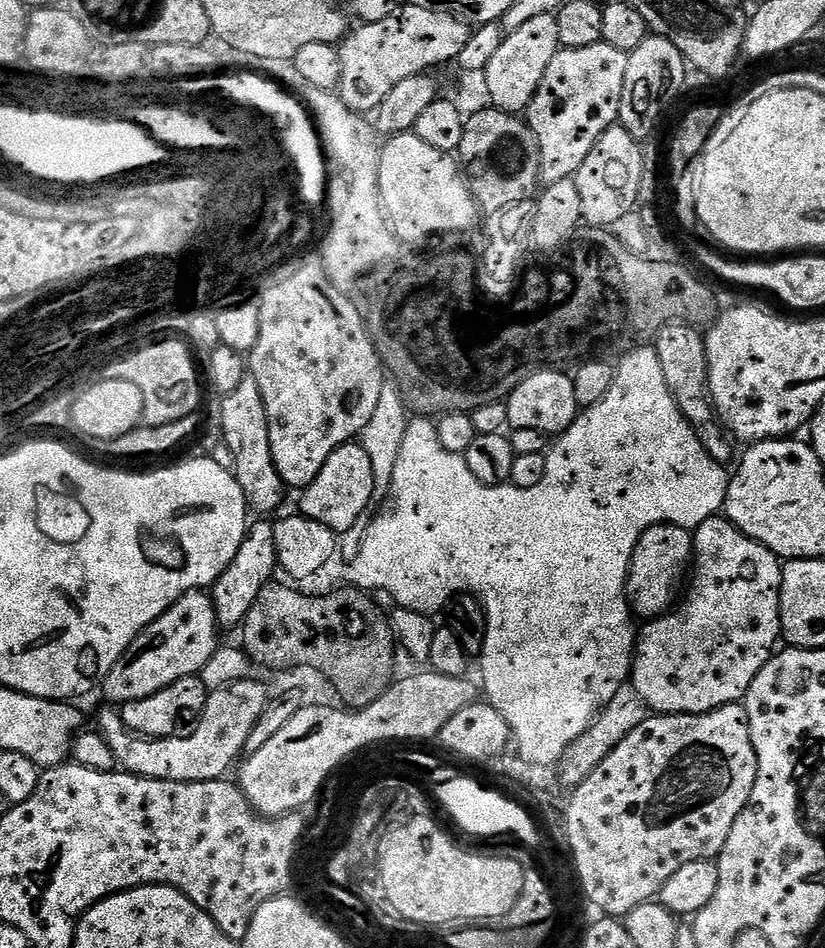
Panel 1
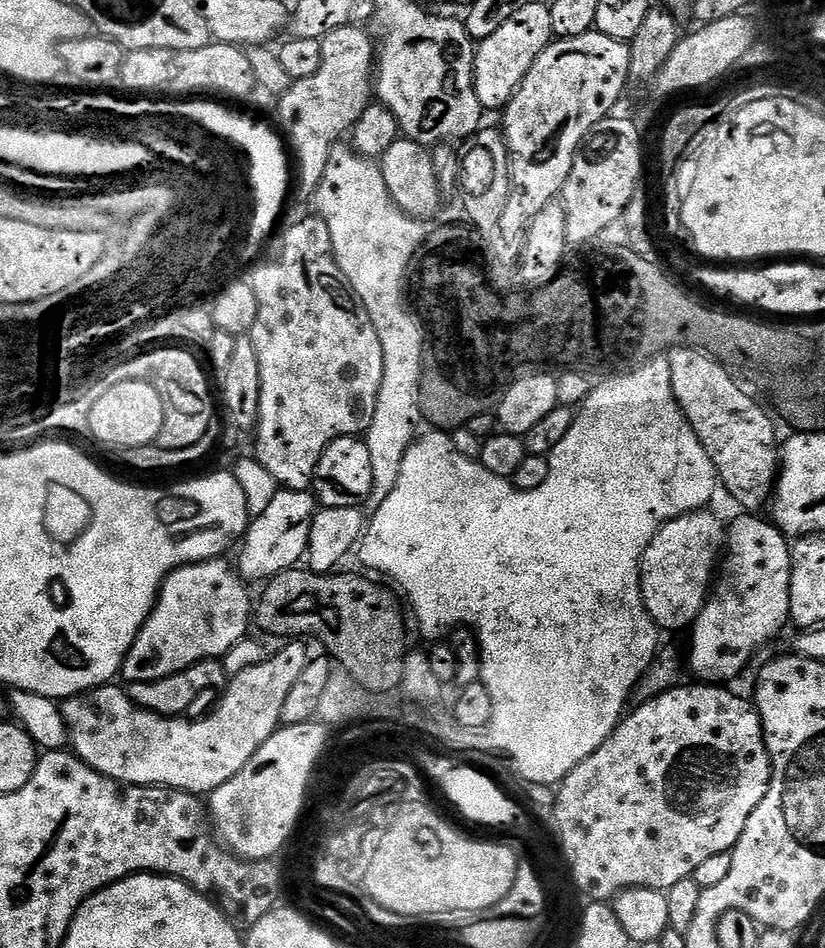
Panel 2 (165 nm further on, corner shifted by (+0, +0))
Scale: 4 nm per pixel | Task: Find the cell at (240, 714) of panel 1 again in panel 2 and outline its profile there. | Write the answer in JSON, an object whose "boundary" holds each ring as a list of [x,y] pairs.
{"boundary":[[[288,642],[285,648],[273,651],[266,662],[242,670],[242,674],[231,677],[230,683],[223,689],[224,701],[209,716],[201,720],[159,716],[156,712],[138,706],[130,699],[123,687],[116,688],[115,683],[92,688],[88,692],[79,692],[77,696],[63,701],[64,727],[68,730],[68,742],[71,751],[103,776],[119,780],[122,784],[143,784],[153,788],[177,788],[179,792],[193,794],[211,794],[215,788],[227,784],[250,758],[281,727],[282,706],[298,674],[306,670],[310,659],[304,642]]]}

